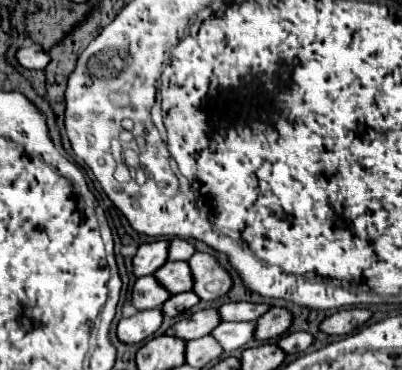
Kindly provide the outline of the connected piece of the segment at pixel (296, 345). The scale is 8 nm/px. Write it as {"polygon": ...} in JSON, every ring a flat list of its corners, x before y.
{"polygon":[[290,332,280,338,278,346,286,354,296,354,296,352,304,352,312,342,314,342,314,336,310,332]]}

